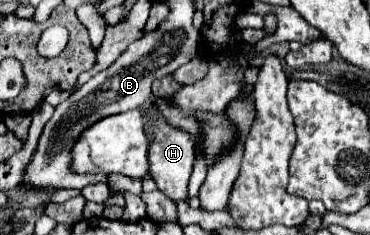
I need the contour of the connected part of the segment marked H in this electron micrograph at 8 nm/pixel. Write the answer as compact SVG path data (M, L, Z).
M150 116L146 122L146 130L154 138L154 142L150 146L150 154L148 154L150 176L154 178L158 188L172 202L188 200L188 180L192 174L192 166L194 166L194 142L192 142L192 138L186 132L180 132L180 130L168 126L168 122L162 116Z

